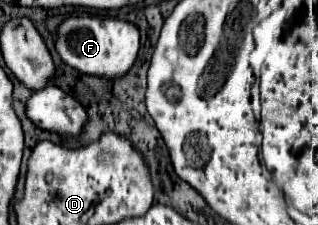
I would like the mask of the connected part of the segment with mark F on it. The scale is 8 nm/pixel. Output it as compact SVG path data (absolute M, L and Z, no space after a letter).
M70 17L58 27L56 51L74 69L86 75L118 79L130 71L140 49L138 27L118 19L98 19L98 17Z

